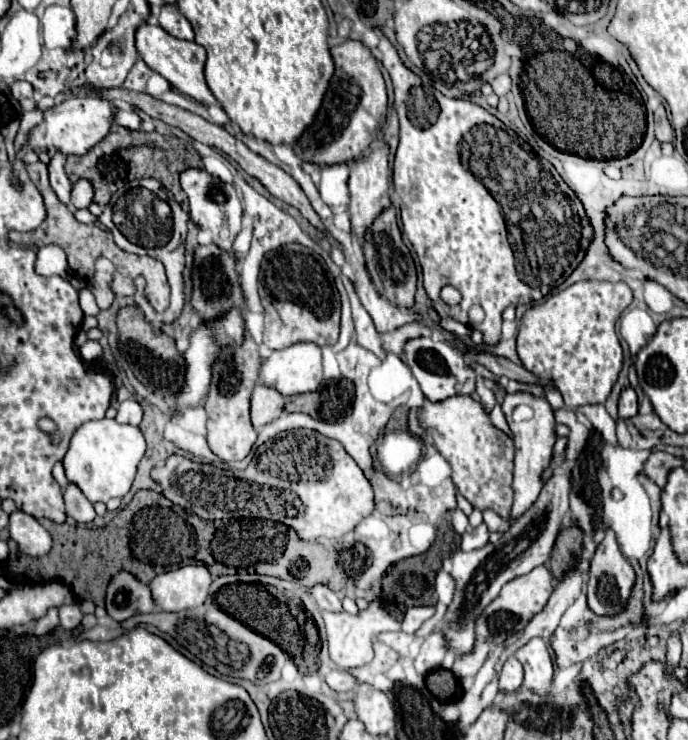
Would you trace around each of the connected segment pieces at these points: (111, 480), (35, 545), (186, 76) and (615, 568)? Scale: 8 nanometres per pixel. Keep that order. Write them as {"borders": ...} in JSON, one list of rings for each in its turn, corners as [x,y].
{"borders":[[[[100,419],[84,423],[72,437],[70,449],[64,457],[64,469],[68,481],[76,483],[82,493],[92,501],[108,501],[112,497],[124,497],[136,475],[136,465],[146,451],[146,441],[138,427],[120,425],[114,419]]],[[[14,511],[10,515],[10,537],[16,541],[18,551],[28,557],[42,557],[52,547],[50,533],[30,515]]],[[[144,23],[138,27],[136,31],[136,49],[138,55],[144,59],[144,63],[160,73],[174,89],[178,89],[180,93],[196,99],[200,105],[208,107],[208,105],[218,105],[218,101],[214,99],[212,91],[208,89],[206,81],[204,81],[204,63],[206,63],[206,49],[194,41],[182,41],[176,39],[172,35],[168,35],[162,27],[156,27],[152,23]]],[[[606,529],[604,539],[598,543],[598,549],[590,561],[590,571],[588,571],[588,605],[594,609],[598,615],[612,615],[620,607],[626,605],[628,595],[634,585],[634,569],[622,555],[614,531]]]]}

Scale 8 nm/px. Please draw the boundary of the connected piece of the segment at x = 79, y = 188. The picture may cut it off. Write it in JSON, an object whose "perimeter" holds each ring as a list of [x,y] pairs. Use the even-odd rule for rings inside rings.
{"perimeter":[[[78,179],[72,189],[72,205],[78,209],[86,209],[92,203],[92,195],[94,195],[92,185],[86,179]]]}

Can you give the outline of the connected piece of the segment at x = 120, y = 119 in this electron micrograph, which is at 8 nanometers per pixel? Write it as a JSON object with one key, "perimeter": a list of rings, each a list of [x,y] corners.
{"perimeter":[[[114,109],[114,121],[126,129],[140,129],[140,117],[134,111],[124,111],[124,109]]]}

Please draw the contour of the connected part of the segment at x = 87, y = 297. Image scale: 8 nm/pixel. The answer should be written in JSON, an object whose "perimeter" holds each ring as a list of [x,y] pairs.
{"perimeter":[[[88,287],[80,289],[80,307],[82,307],[82,311],[86,315],[98,315],[100,313],[100,309],[96,305],[96,299],[94,299],[94,295],[92,295],[92,291]]]}

